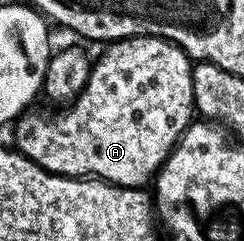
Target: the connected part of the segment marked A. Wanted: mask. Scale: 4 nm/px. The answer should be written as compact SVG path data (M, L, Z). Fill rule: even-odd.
M125 37L122 41L114 41L104 46L105 54L92 62L89 70L89 78L83 87L83 91L68 107L61 107L58 113L33 113L26 112L17 118L16 152L21 153L27 159L31 159L39 167L43 167L49 173L58 173L64 177L87 177L99 181L109 181L112 185L122 185L128 189L139 189L149 184L156 178L162 163L168 159L169 152L177 145L177 140L185 134L185 129L195 117L195 108L192 95L192 71L194 62L190 61L186 53L178 45L172 45L170 41L164 41L162 37Z

